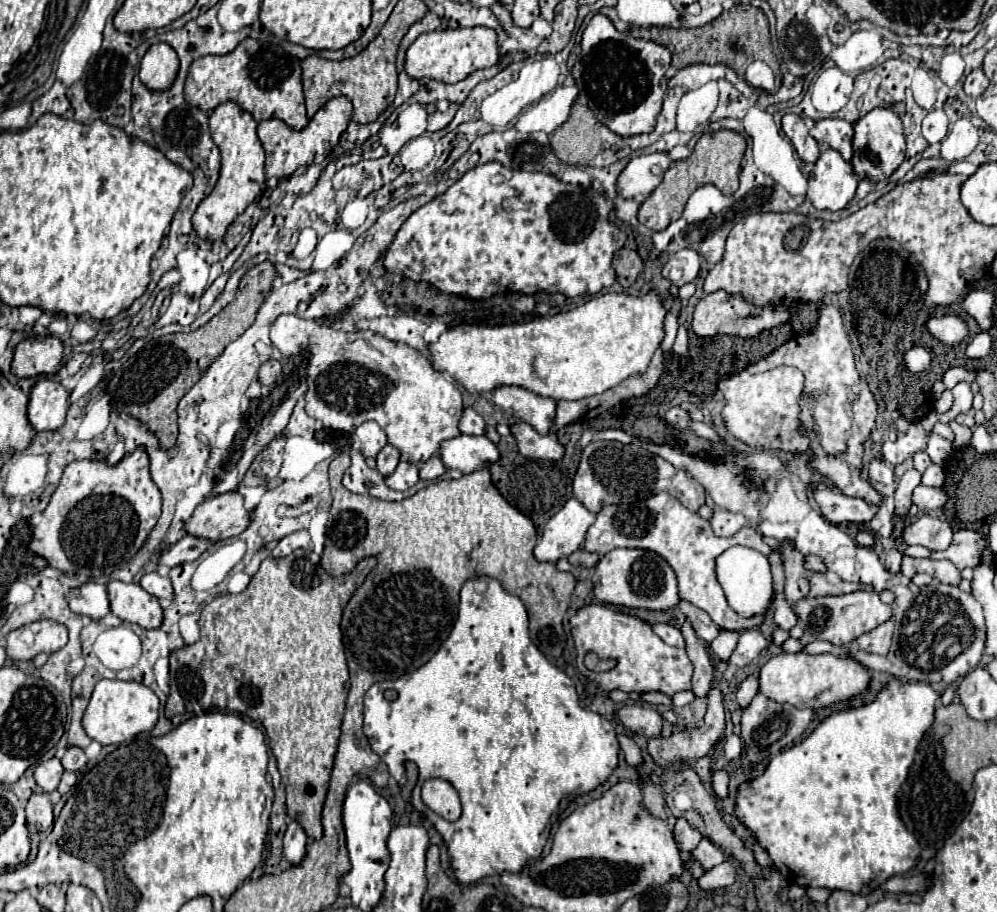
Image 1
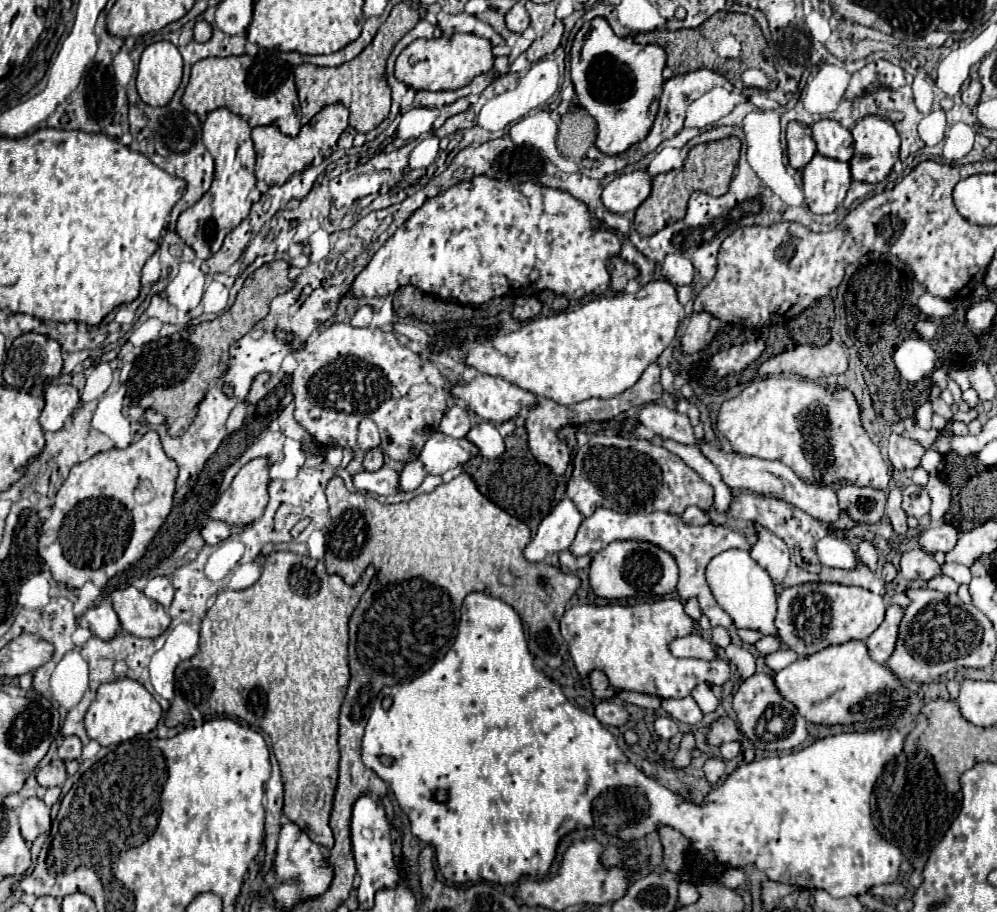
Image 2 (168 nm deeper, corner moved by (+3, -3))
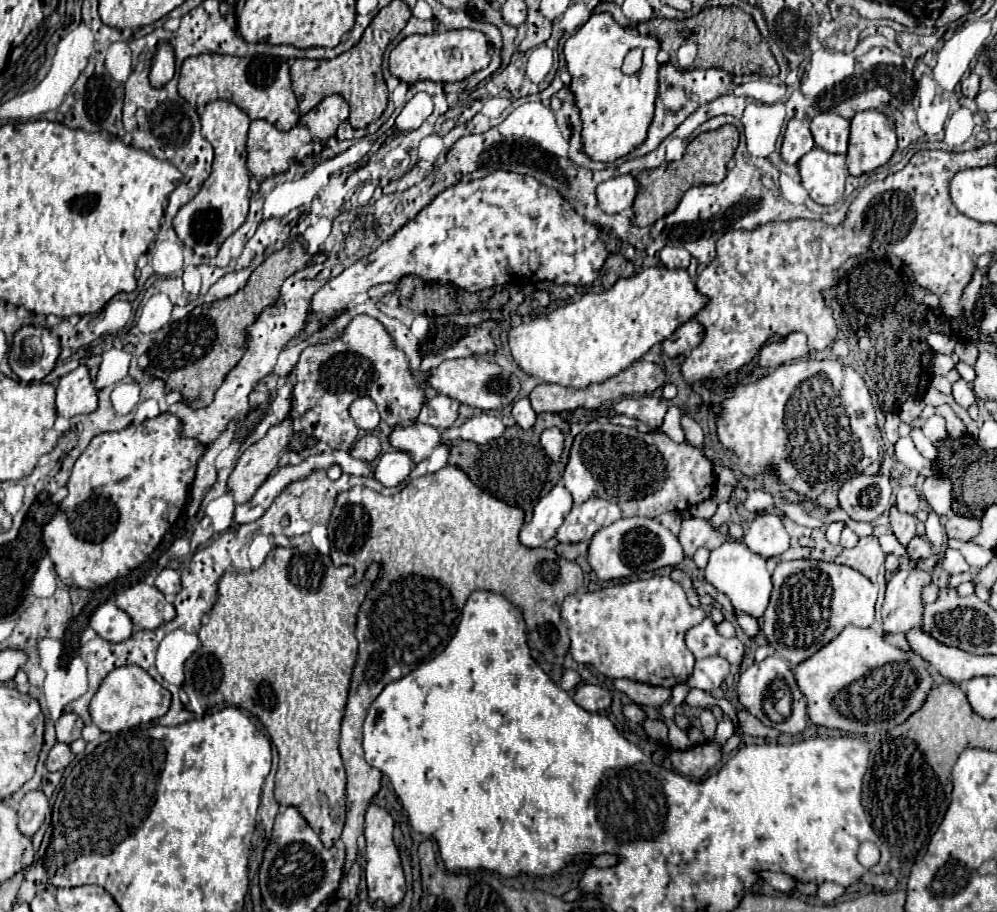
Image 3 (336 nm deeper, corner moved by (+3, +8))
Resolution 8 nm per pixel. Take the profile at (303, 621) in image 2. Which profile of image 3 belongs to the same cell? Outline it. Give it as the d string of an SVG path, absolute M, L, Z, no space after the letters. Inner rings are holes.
M274 547L266 561L262 563L260 569L256 571L248 571L248 573L224 573L224 577L220 579L220 587L218 587L218 599L210 611L210 619L208 623L204 623L198 631L198 637L200 637L200 649L198 653L194 653L186 665L184 665L184 675L186 675L186 681L184 681L184 687L188 691L192 691L198 701L202 703L202 707L206 709L212 709L214 705L218 703L230 703L230 705L236 705L236 707L242 707L246 709L248 713L252 713L254 717L258 717L262 721L262 725L266 727L272 743L276 745L278 749L278 755L280 755L280 767L278 767L278 773L276 773L276 801L282 805L292 805L300 811L300 815L308 821L308 825L320 835L324 847L332 847L336 839L340 839L340 833L342 833L342 827L344 827L344 817L346 817L346 801L344 801L344 789L346 789L346 775L344 775L344 765L342 765L342 759L340 759L340 751L338 751L338 739L340 739L340 721L342 721L342 715L344 715L344 707L346 707L346 697L348 697L348 687L350 687L350 675L352 675L352 667L356 663L356 655L358 655L358 641L354 637L354 627L356 627L356 613L358 613L358 607L360 607L360 601L364 601L364 595L368 593L368 589L372 587L372 583L376 581L378 577L378 571L380 571L380 565L378 563L372 563L368 569L366 569L366 575L364 579L350 587L346 585L346 579L352 575L352 567L350 565L342 565L342 567L334 567L330 563L330 557L322 557L316 549L310 549L308 553L300 553L296 547ZM216 673L216 675L214 675ZM272 679L276 683L280 683L278 687L272 685ZM282 689L282 691L280 691Z

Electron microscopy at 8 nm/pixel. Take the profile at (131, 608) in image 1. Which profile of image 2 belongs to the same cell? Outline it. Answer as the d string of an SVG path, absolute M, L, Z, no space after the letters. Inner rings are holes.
M134 586L116 590L112 602L122 628L138 638L156 638L170 626L166 610Z

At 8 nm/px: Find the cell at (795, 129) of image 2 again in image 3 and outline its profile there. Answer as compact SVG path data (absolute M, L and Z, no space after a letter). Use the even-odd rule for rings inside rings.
M790 119L784 133L782 143L782 159L786 163L798 163L810 149L814 147L814 137L810 133L810 121L808 119Z

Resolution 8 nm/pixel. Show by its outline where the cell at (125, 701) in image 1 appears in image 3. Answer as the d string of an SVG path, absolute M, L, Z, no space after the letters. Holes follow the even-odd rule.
M124 665L106 675L98 693L92 697L90 715L92 715L92 723L100 731L118 733L122 729L138 727L142 723L160 719L168 711L168 707L170 707L170 691L168 689L164 689L160 683L156 683L138 665Z

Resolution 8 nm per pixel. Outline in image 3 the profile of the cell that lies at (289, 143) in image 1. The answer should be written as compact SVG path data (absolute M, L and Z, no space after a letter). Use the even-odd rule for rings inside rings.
M340 95L324 97L312 111L300 117L298 125L290 131L280 131L272 123L264 119L256 119L250 123L248 131L248 169L256 181L264 181L278 173L284 173L294 161L300 161L306 155L320 153L326 147L326 141L336 133L338 125L348 119L348 103Z

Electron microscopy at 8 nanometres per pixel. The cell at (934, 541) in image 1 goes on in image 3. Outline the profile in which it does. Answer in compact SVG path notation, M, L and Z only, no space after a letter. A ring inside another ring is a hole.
M950 515L944 527L948 537L956 537L960 541L970 541L976 533L980 533L980 523L976 519L966 519L960 515Z

